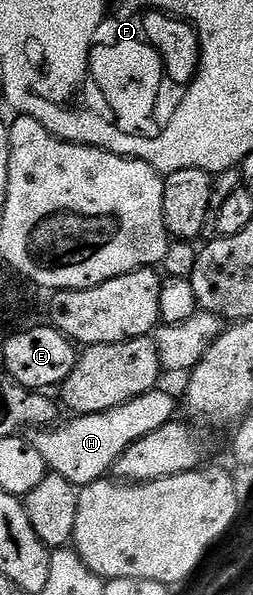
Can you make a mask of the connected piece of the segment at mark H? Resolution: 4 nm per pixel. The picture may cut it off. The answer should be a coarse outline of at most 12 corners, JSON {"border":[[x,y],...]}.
{"border":[[164,388],[73,415],[31,440],[50,473],[108,478],[143,435],[174,420]]}

